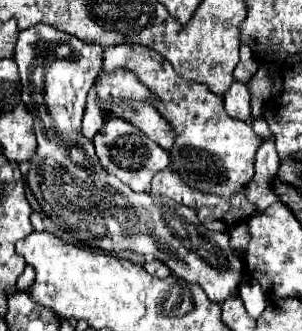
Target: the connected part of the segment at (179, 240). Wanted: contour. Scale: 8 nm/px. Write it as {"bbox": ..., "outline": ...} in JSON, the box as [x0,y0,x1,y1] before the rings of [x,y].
{"bbox":[17,24,239,304],"outline":[[[35,24],[27,28],[27,32],[19,34],[17,42],[17,66],[21,76],[21,98],[35,120],[35,134],[37,134],[37,152],[31,160],[31,170],[27,174],[27,184],[35,194],[41,210],[63,230],[79,232],[87,238],[83,242],[89,248],[99,248],[105,252],[119,252],[119,250],[133,250],[147,258],[155,258],[169,266],[179,278],[199,284],[205,294],[221,304],[223,300],[231,298],[237,280],[239,280],[239,266],[235,252],[229,244],[229,232],[215,232],[205,228],[195,212],[175,200],[153,200],[145,192],[133,192],[127,184],[117,180],[115,176],[107,174],[107,170],[99,164],[95,154],[93,142],[81,134],[81,118],[85,110],[85,98],[89,88],[99,76],[101,70],[101,54],[103,48],[97,44],[83,44],[75,40],[75,36],[67,36],[67,32],[59,32],[47,24]]]}

